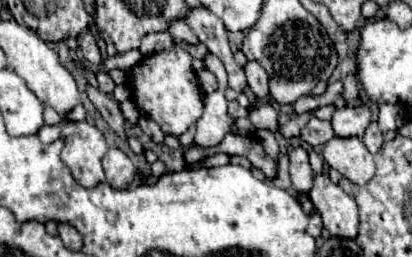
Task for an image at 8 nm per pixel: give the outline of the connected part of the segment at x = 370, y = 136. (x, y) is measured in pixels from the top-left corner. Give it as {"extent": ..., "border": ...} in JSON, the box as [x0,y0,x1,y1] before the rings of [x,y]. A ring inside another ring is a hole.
{"extent":[363,122,383,154],"border":[[[371,122],[371,124],[369,124],[369,128],[365,130],[363,144],[367,146],[367,150],[369,150],[371,154],[377,154],[377,152],[381,150],[381,146],[383,146],[383,134],[381,134],[381,130],[379,130],[377,122]]]}

